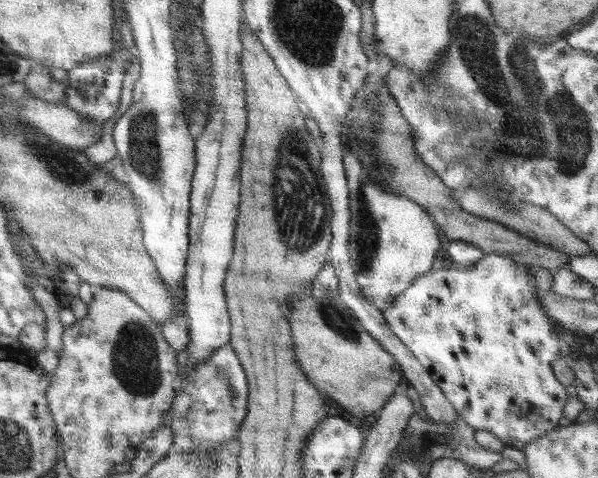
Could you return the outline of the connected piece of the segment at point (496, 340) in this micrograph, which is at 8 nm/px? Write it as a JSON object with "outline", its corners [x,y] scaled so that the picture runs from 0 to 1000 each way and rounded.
{"outline":[[[814,531],[788,556],[751,556],[704,573],[635,657],[649,690],[701,753],[781,889],[826,906],[846,933],[875,939],[878,929],[935,893],[950,828],[920,764],[945,718],[931,676],[908,651],[898,615],[896,590],[875,550],[838,531]]]}

